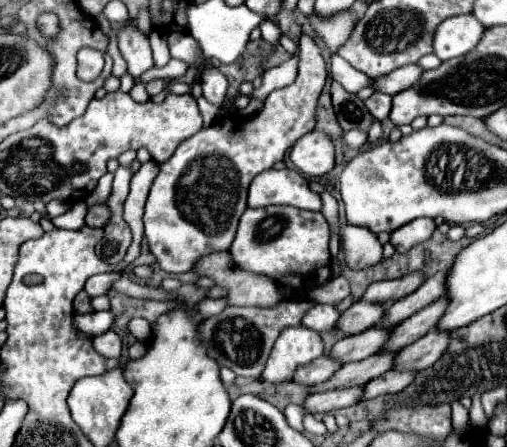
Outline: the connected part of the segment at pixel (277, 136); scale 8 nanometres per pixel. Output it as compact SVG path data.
M302 34L300 44L298 44L298 78L294 84L274 90L266 102L264 108L258 114L252 116L240 116L240 114L230 114L220 120L216 120L212 126L202 128L194 136L186 138L172 158L160 164L160 172L150 188L148 202L146 202L146 214L144 214L144 236L148 240L150 252L156 256L156 262L160 264L162 270L172 272L172 274L182 274L190 272L196 262L212 252L222 252L228 250L238 228L238 220L242 212L248 208L246 204L246 192L254 176L258 176L264 170L270 170L276 162L284 160L284 154L288 148L294 146L298 138L314 130L316 118L316 102L318 96L324 88L326 82L326 64L320 54L320 48L316 42Z

